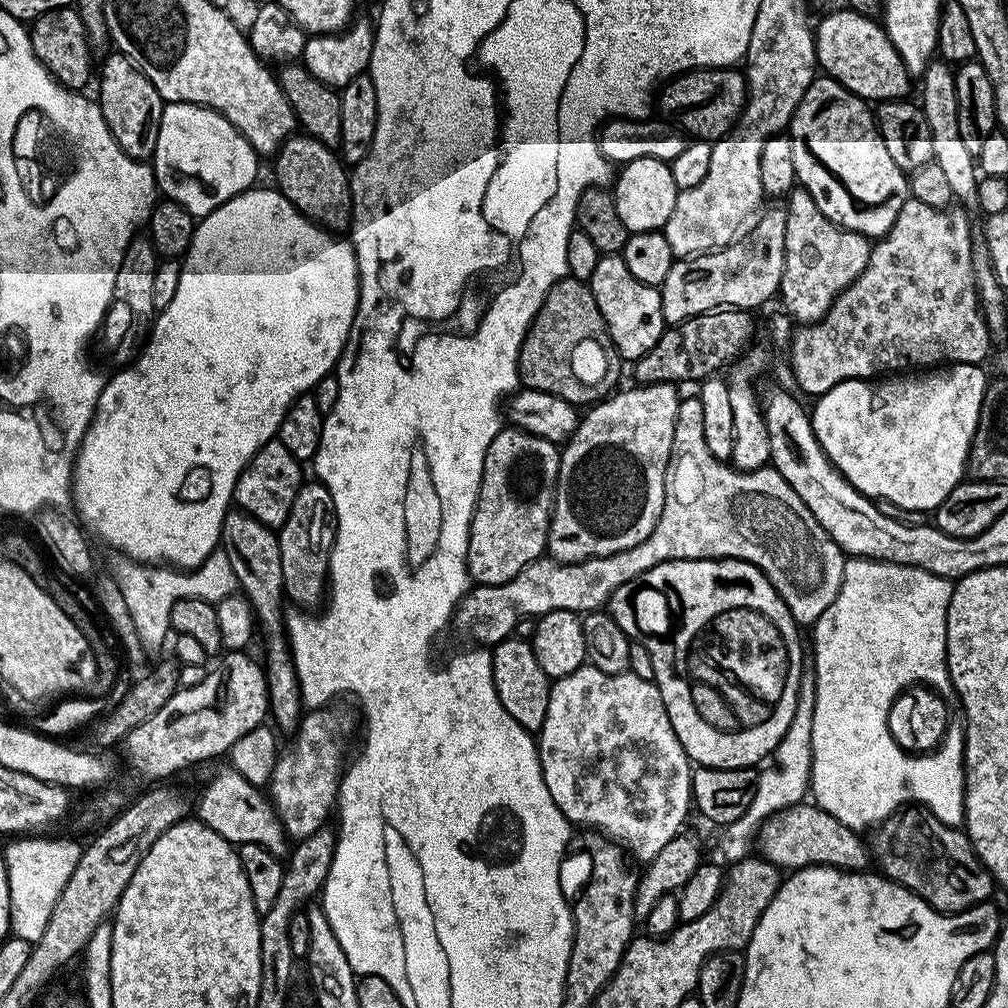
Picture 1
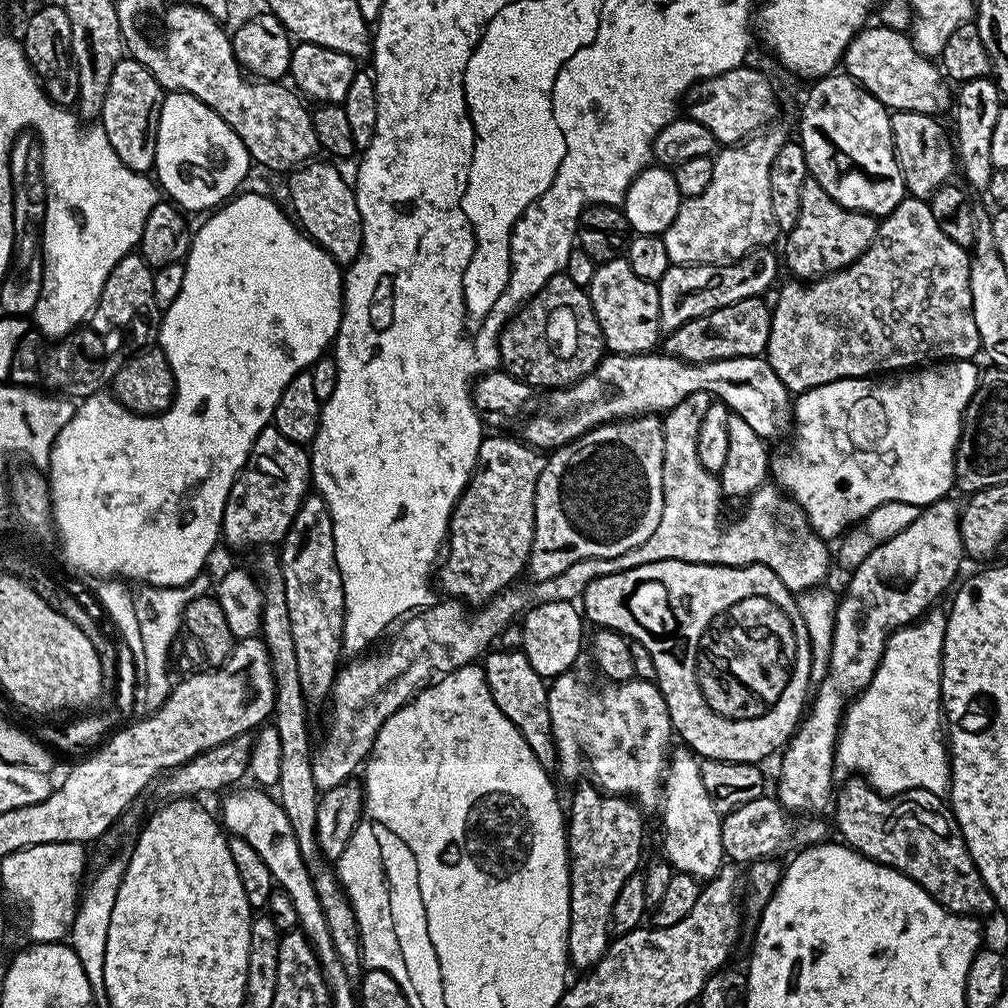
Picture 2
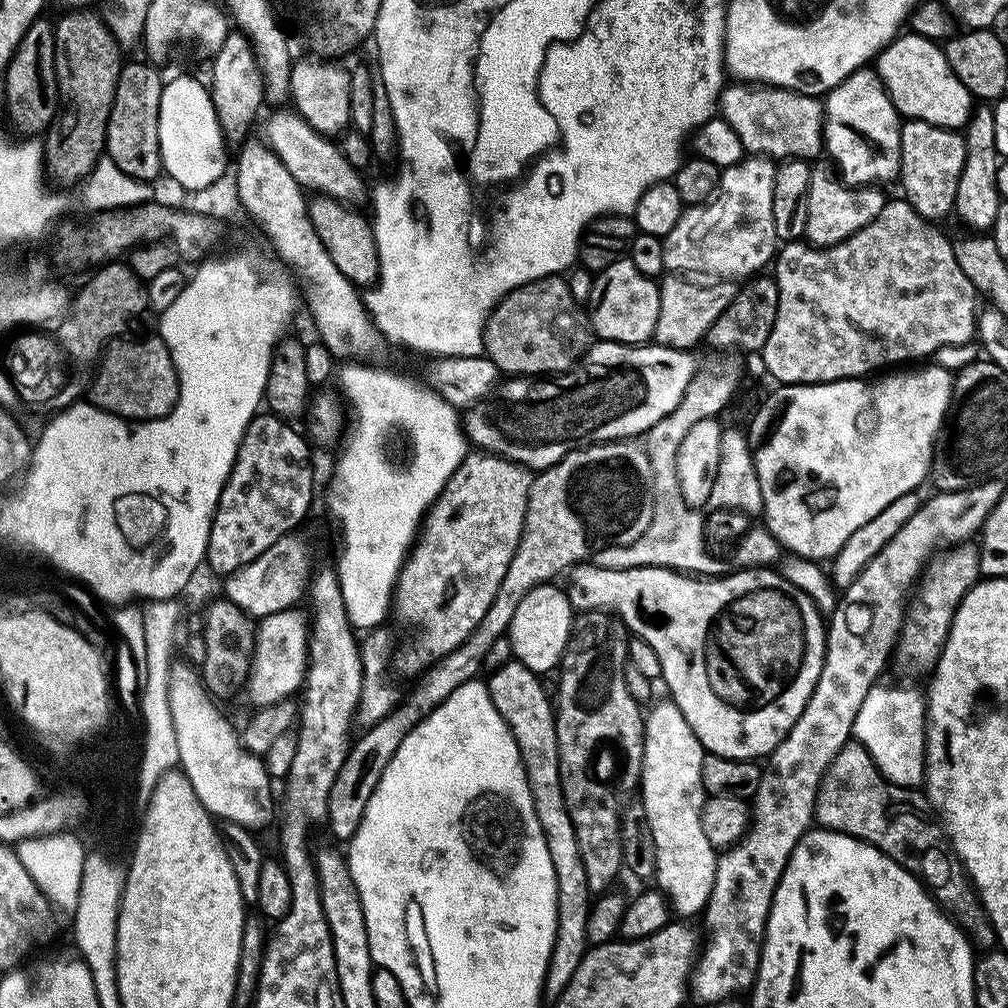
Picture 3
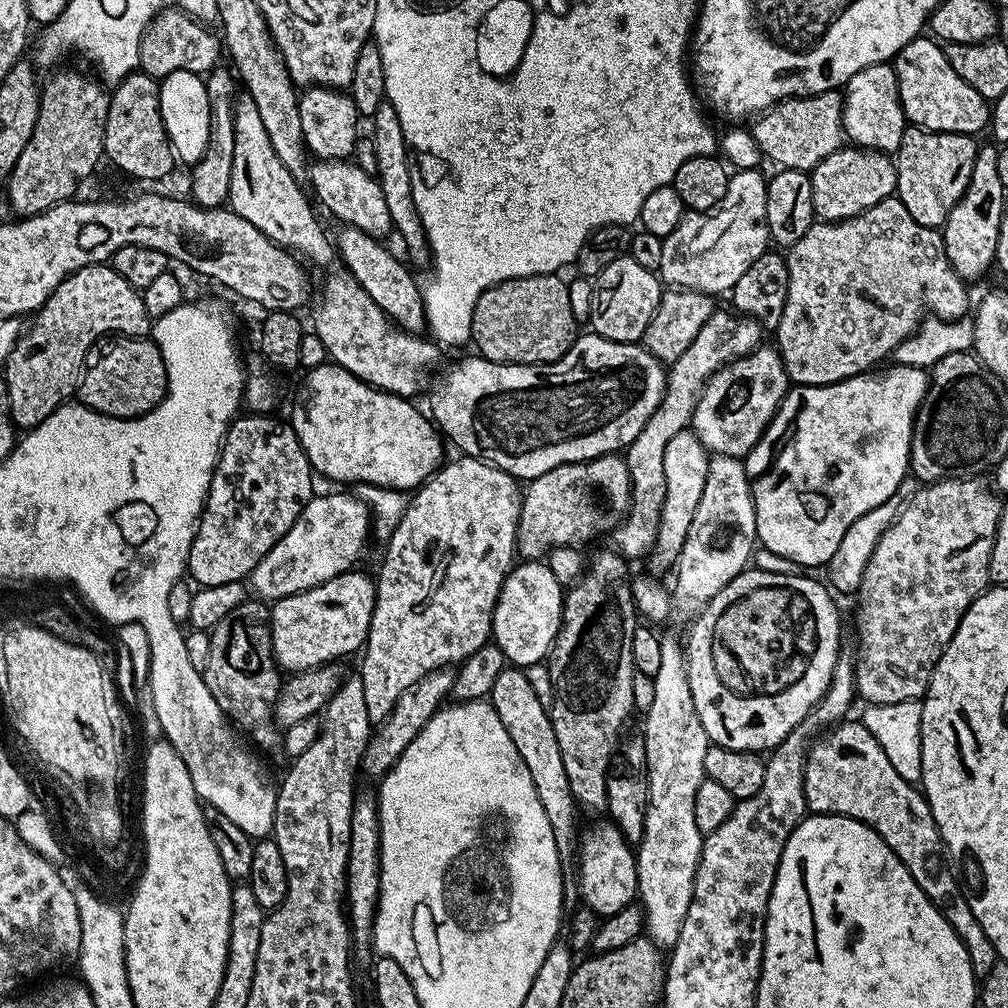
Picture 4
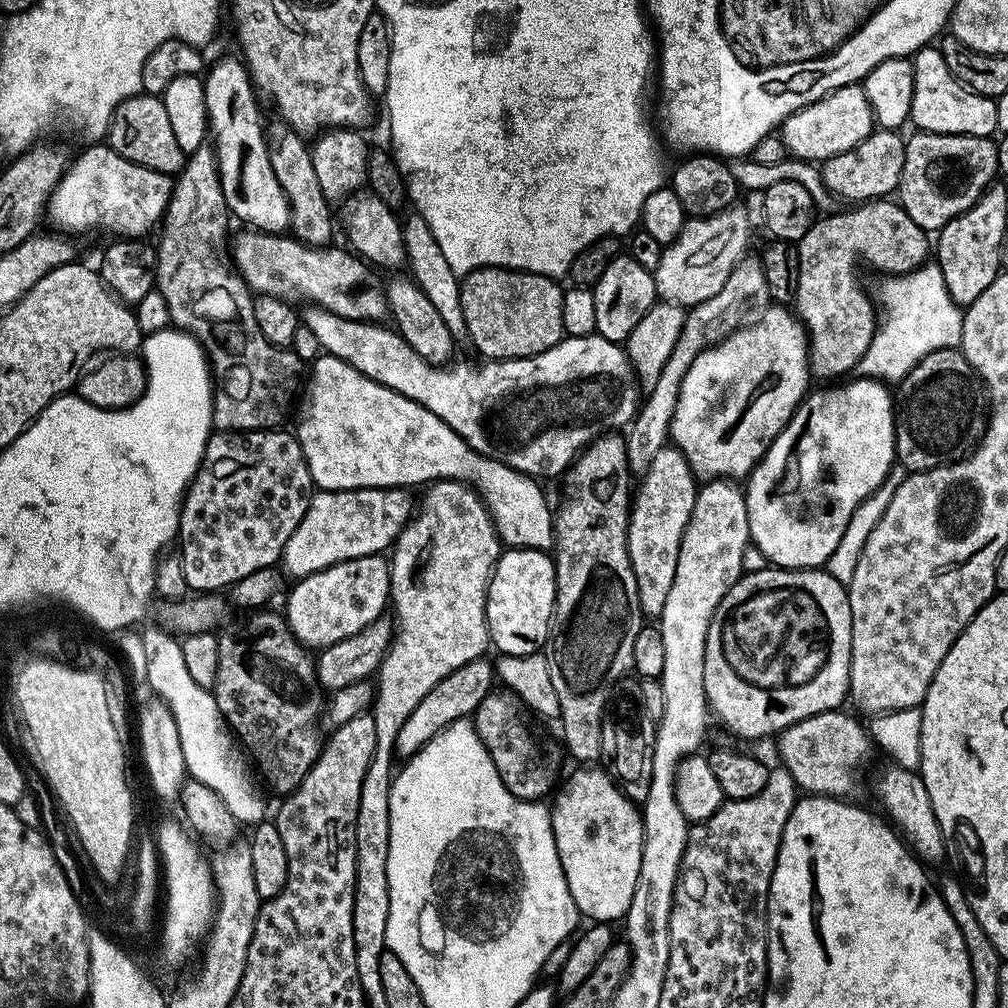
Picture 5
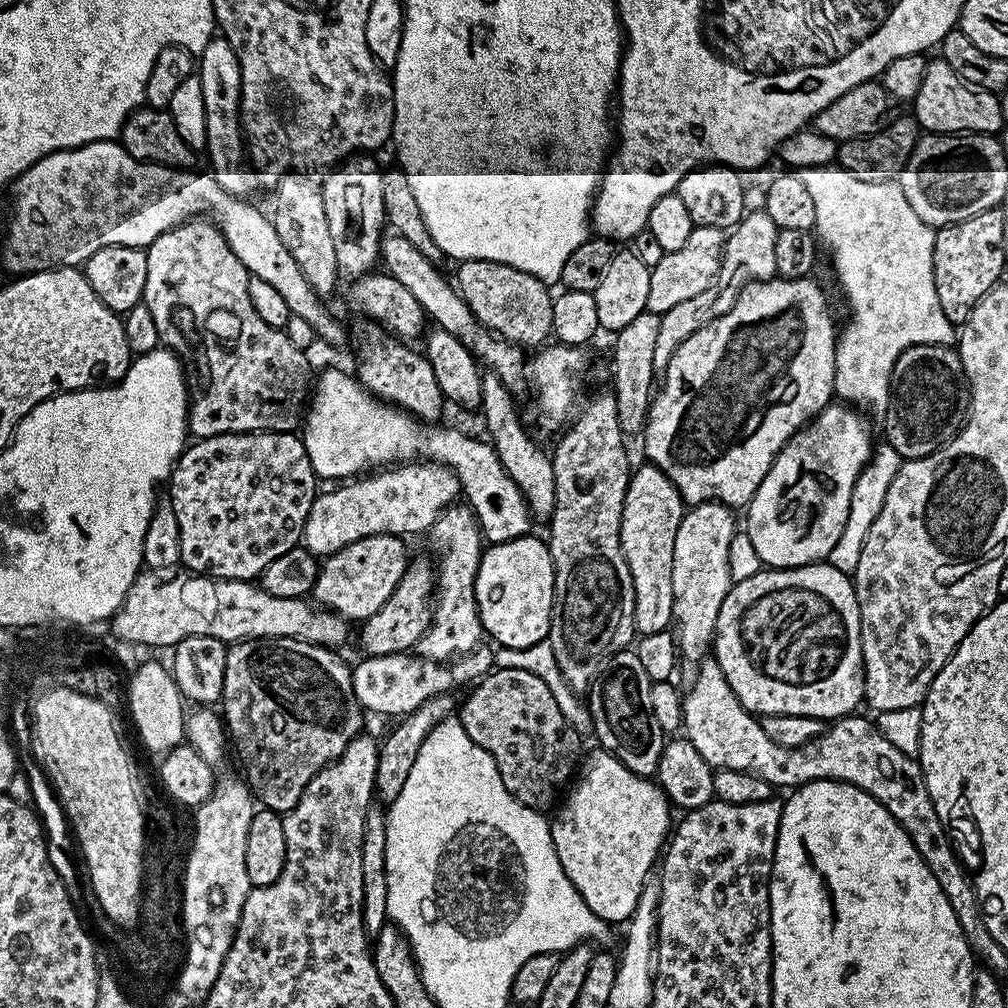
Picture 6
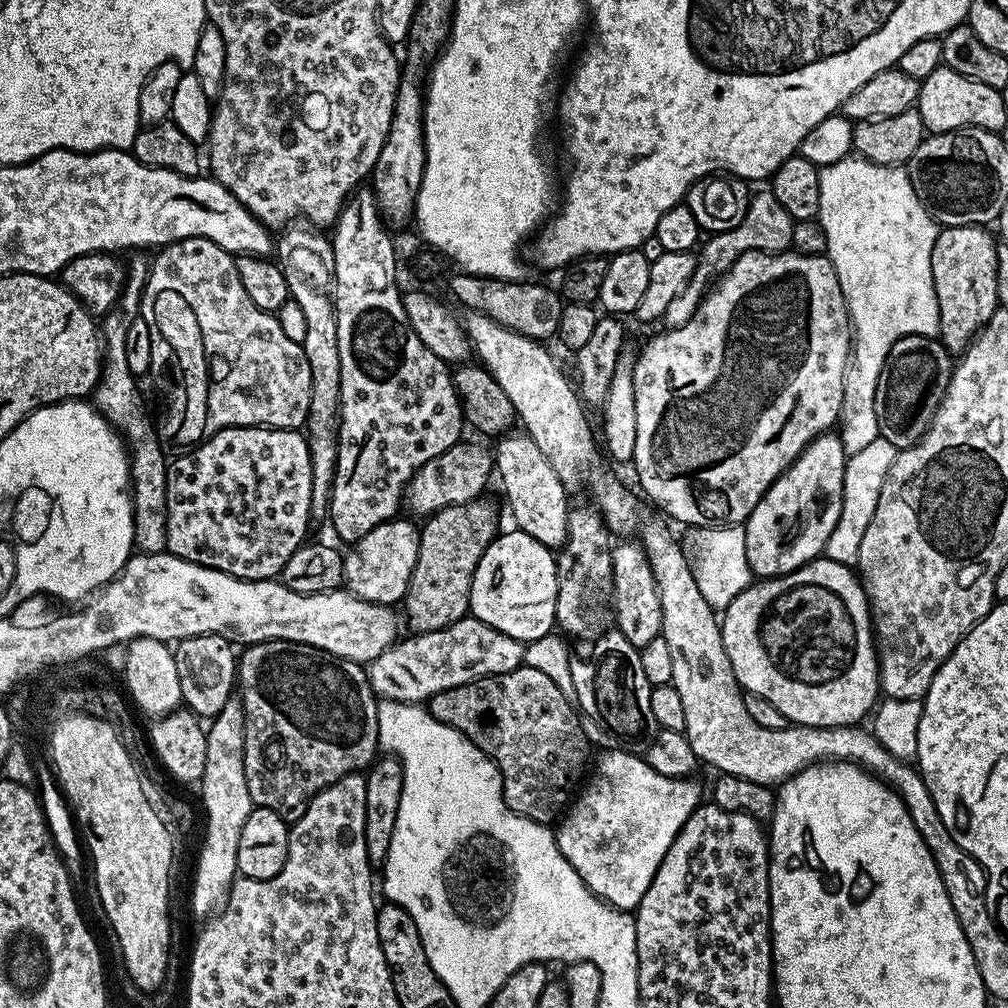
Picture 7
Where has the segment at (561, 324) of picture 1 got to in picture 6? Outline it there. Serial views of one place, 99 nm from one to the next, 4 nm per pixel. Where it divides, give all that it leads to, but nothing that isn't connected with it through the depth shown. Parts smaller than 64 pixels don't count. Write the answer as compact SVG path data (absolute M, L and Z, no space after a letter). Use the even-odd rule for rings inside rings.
M488 259L462 260L456 268L454 284L457 292L470 306L476 320L488 331L523 348L539 347L551 337L554 296L550 294L549 285L516 267Z

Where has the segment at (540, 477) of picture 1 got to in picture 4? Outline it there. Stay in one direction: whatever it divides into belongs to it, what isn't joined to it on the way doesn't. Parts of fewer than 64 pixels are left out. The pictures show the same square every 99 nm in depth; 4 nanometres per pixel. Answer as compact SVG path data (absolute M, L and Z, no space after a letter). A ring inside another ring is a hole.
M457 455L457 460L449 459L447 463L436 469L419 488L415 489L416 496L407 501L404 512L396 522L396 528L391 536L387 537L388 549L384 552L384 561L380 564L380 576L375 577L376 601L374 610L370 618L368 627L368 639L362 649L364 661L360 664L358 675L362 682L362 690L366 693L366 710L373 726L384 723L384 719L391 714L398 698L410 690L416 682L438 670L449 666L459 665L474 654L482 645L489 643L492 634L492 611L496 608L496 599L500 596L500 591L504 585L504 577L508 575L513 567L514 559L518 549L516 547L516 527L520 525L520 505L522 503L522 488L516 477L509 472L503 472L501 468L496 468L493 464L487 464L476 456Z

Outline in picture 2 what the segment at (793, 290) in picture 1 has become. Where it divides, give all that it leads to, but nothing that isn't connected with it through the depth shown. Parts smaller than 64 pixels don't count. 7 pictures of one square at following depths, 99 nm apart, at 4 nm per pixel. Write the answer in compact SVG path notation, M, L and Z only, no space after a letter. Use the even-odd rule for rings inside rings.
M809 178L802 182L802 206L798 206L798 220L794 228L786 233L788 249L784 256L782 252L783 263L784 260L788 263L793 277L804 282L837 272L839 268L853 264L870 246L870 242L874 242L877 223L875 216L834 202L834 198L830 198L830 194L826 194L816 180Z

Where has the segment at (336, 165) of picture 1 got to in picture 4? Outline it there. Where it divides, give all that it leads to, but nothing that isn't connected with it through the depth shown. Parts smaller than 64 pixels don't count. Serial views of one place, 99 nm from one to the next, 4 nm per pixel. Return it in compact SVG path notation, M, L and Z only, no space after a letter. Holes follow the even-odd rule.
M347 226L339 230L341 232L334 236L334 247L338 253L339 263L356 279L358 286L362 286L362 290L366 290L366 294L374 298L374 302L393 325L413 334L423 333L426 328L424 297L421 285L419 283L416 285L408 273L409 265L403 259L400 261L384 242L362 230Z

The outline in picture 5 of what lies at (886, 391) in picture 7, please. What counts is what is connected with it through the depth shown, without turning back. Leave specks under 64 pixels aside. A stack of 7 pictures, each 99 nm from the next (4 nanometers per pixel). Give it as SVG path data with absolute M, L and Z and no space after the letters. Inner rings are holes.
M959 347L926 354L898 388L900 393L894 396L896 460L909 473L963 460L984 437L990 415L988 390Z

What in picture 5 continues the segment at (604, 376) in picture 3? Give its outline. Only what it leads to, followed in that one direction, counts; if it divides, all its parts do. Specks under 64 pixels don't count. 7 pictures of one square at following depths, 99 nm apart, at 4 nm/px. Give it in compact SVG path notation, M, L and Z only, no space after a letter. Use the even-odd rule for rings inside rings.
M308 306L305 308L308 309L302 312L302 324L309 328L315 338L318 338L321 349L323 349L327 355L337 356L339 360L346 362L350 366L354 366L354 370L366 374L374 382L378 382L382 386L386 386L390 390L394 390L398 394L410 398L414 402L426 406L426 410L438 414L438 418L442 418L442 422L446 422L446 426L450 426L455 430L455 432L478 454L488 456L491 460L502 462L506 466L510 466L519 472L525 472L526 475L533 478L545 478L544 476L556 475L559 477L561 474L567 473L568 469L572 466L573 460L575 460L592 441L598 439L598 437L602 435L611 433L613 430L623 429L635 420L636 413L640 411L642 389L640 381L636 378L636 372L632 369L631 362L628 361L627 351L625 351L617 341L607 340L598 334L590 336L565 335L564 339L558 341L556 345L546 349L544 353L534 354L532 357L518 357L513 360L489 359L487 362L480 362L480 365L453 363L451 366L441 366L426 362L426 358L422 358L418 355L418 353L400 337L400 333L396 331L395 327L387 326L388 328L383 328L385 325L380 322L347 320L325 308L317 308L315 306Z

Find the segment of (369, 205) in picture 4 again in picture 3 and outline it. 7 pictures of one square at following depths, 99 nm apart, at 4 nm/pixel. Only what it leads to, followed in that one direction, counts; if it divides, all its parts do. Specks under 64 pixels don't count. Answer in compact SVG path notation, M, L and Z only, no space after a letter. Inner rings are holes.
M280 106L268 117L265 115L264 133L262 139L267 144L269 150L278 154L278 162L290 170L301 188L312 194L322 196L335 196L337 200L345 202L356 202L352 200L365 199L364 180L361 169L350 166L346 162L346 154L342 154L339 143L335 139L323 136L310 122L303 120L291 107Z

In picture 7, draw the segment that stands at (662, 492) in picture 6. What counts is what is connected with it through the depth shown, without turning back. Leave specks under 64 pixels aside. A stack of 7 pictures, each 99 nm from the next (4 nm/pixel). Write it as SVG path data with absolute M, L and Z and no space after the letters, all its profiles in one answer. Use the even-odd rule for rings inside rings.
M620 542L612 549L612 565L614 566L614 590L612 591L612 607L614 609L614 624L618 631L635 648L646 646L646 642L654 642L654 638L660 635L662 626L662 602L658 598L658 586L654 582L654 574L650 570L648 556L644 553L639 543Z

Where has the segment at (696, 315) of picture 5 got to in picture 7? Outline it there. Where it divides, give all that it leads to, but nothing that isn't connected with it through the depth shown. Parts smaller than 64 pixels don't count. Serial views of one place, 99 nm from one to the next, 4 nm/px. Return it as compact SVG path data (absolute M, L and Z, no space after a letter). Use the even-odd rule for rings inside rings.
M764 190L764 192L758 193L757 196L755 193L748 201L746 218L742 218L742 222L738 222L738 226L734 226L734 230L717 232L709 235L703 241L698 252L694 274L682 290L682 294L678 298L673 298L670 306L666 306L662 317L663 323L666 322L665 325L668 328L681 328L696 312L697 306L704 299L713 281L723 276L728 267L743 252L771 252L775 254L789 251L792 248L793 223L792 216L783 209L782 202L778 202L778 198L774 198L771 190Z

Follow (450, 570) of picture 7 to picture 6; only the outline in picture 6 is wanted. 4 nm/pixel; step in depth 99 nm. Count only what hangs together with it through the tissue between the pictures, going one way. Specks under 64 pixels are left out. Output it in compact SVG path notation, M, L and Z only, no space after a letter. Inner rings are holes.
M413 559L409 563L390 598L386 598L386 602L382 602L382 606L359 625L360 648L365 657L389 656L399 652L408 654L415 649L417 642L428 633L428 627L432 624L437 575L433 561L431 564L428 560Z

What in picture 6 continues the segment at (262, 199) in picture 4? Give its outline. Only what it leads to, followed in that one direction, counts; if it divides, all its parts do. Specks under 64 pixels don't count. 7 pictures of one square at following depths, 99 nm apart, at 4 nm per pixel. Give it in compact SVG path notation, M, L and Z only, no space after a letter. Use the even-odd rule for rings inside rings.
M213 35L206 50L202 50L198 58L198 75L202 82L202 102L206 105L206 153L212 159L211 171L222 190L231 196L251 197L256 188L256 176L246 163L246 145L240 123L240 67L230 42L223 36Z

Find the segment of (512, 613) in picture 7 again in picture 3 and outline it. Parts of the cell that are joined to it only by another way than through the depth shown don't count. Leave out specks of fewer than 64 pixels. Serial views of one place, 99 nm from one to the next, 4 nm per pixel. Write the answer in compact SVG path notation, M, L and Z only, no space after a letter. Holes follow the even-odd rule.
M552 582L539 584L525 594L514 610L514 618L510 618L506 633L506 640L512 643L511 655L537 674L545 674L551 668L553 671L559 665L572 633L573 606L568 601L567 591L563 587L555 588L556 586Z

